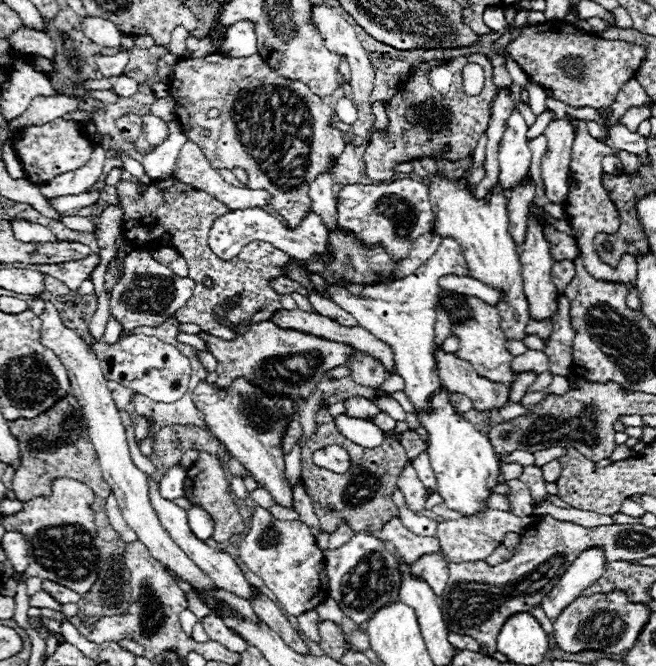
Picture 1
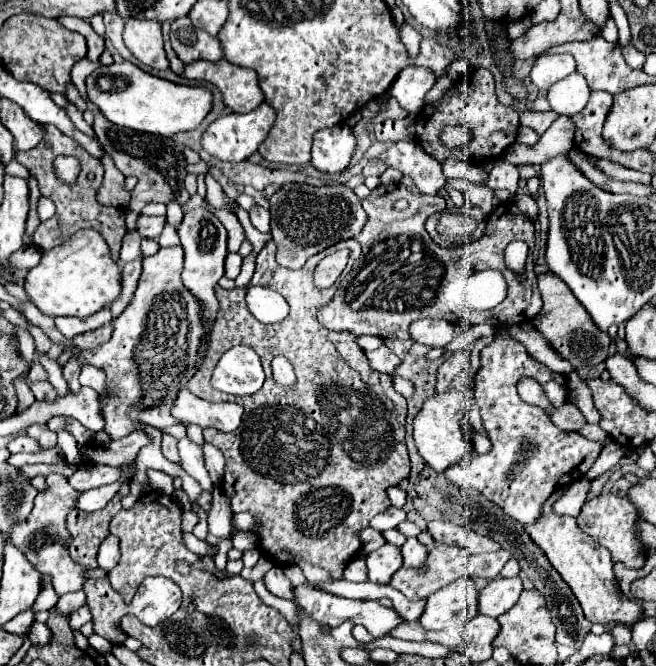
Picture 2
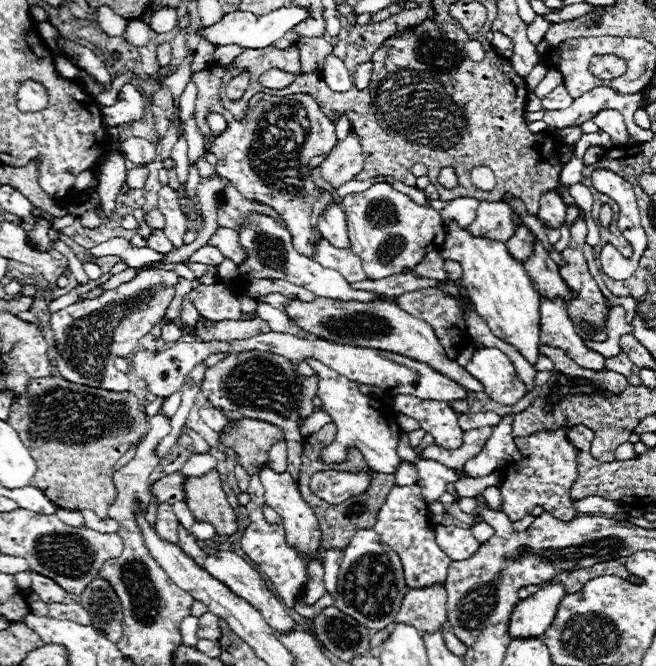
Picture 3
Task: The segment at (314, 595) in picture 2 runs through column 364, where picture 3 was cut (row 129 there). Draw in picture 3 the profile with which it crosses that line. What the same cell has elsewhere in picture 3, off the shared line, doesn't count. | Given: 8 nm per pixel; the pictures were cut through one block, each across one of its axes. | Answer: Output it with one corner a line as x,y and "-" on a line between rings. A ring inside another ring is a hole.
602,110
596,114
594,124
606,132
614,144
628,144
628,128
618,110

